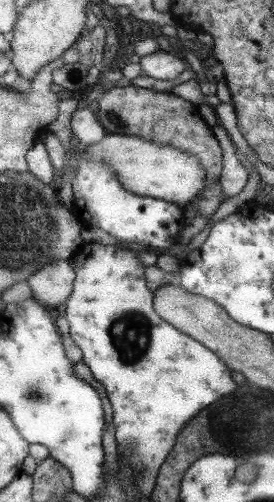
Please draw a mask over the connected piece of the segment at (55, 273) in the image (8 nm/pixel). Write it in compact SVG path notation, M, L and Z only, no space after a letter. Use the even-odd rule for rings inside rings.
M55 258L51 263L41 267L37 273L28 278L28 284L32 291L32 298L37 299L39 303L47 308L60 308L66 304L65 300L69 299L74 292L75 280L77 280L77 271L71 266L69 260Z

